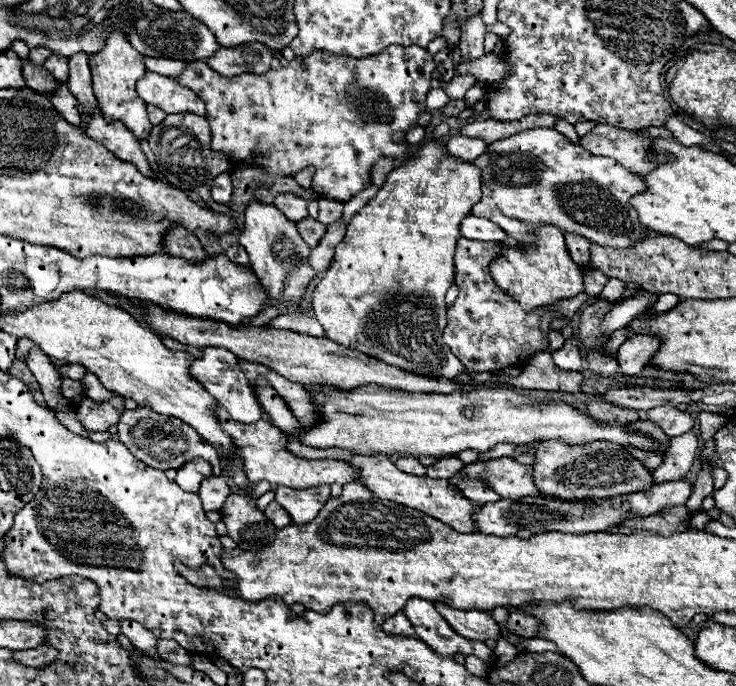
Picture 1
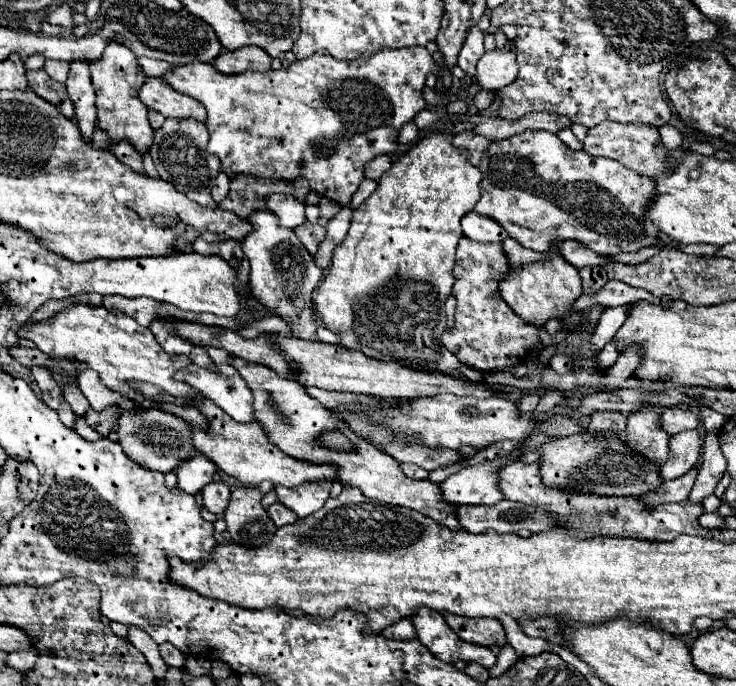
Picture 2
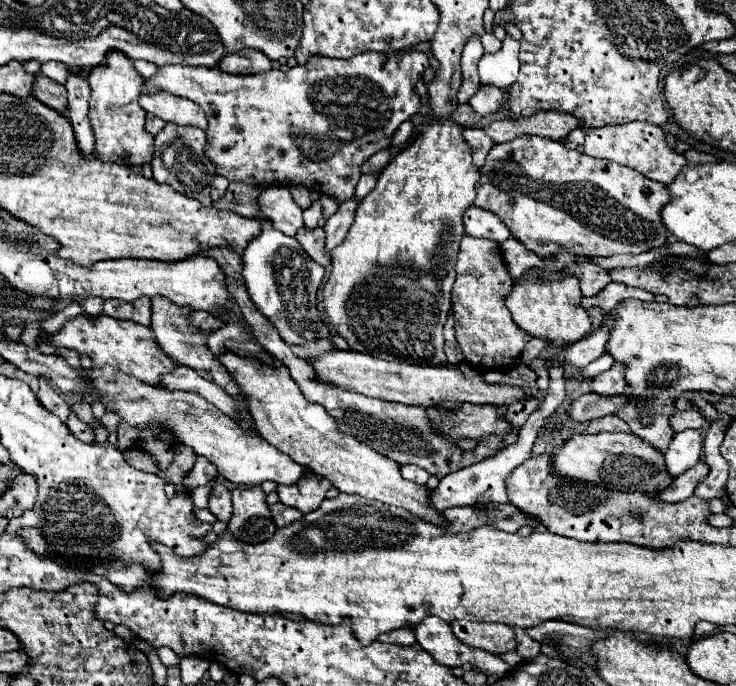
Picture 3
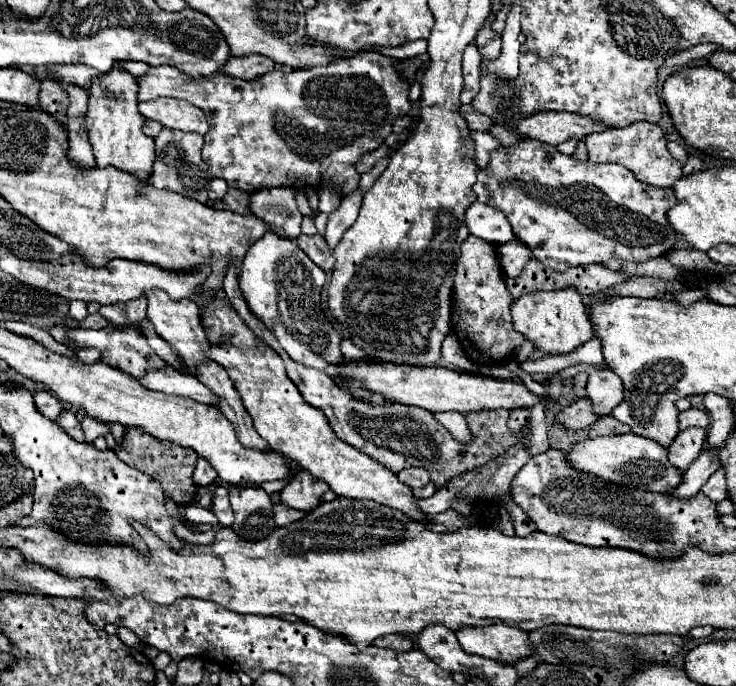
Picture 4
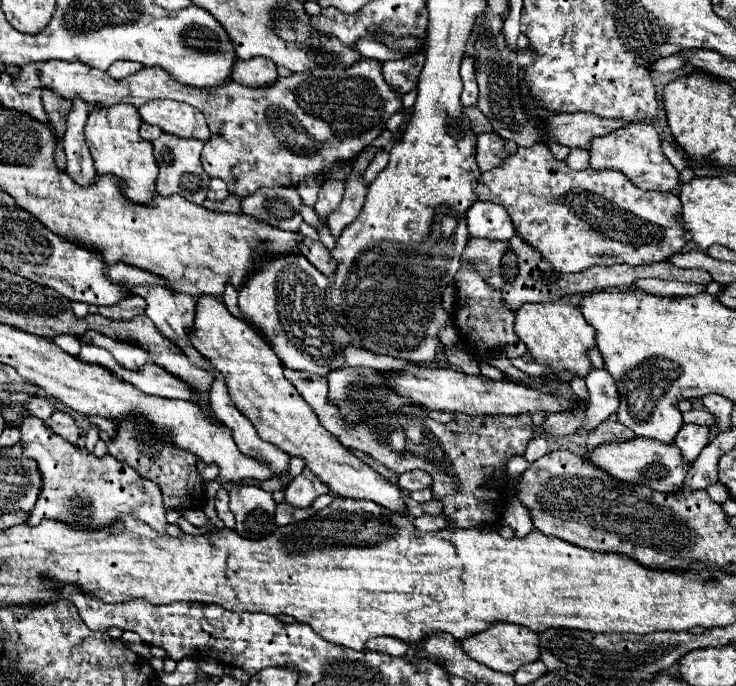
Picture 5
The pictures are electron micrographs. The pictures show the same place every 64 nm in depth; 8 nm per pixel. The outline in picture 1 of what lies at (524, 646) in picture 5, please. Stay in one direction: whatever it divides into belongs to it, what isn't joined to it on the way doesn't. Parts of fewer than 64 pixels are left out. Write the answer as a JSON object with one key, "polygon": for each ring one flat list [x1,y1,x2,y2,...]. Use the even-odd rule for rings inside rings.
{"polygon":[[434,604,436,610,442,614,442,618,464,638,468,640,490,640,490,638,498,638,500,628,496,626,496,622,490,618,490,614,480,612,480,610,456,610,456,608,448,608,448,604]]}

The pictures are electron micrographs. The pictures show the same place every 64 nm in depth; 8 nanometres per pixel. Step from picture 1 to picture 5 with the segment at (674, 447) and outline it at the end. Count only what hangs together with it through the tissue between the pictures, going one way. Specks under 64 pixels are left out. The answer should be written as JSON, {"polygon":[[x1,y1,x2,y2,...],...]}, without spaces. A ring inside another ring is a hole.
{"polygon":[[696,424,682,426,678,436,676,436,676,440,674,440,674,444,680,448,682,460,686,464,694,462,708,442,710,442,710,430,708,430,708,426,696,426]]}

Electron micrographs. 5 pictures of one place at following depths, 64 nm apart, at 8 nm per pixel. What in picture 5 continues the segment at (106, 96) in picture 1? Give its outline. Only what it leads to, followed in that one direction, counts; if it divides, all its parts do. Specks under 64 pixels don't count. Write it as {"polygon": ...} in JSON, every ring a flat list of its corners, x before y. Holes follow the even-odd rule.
{"polygon":[[114,104,108,108,92,108,86,120,86,142,90,146,92,158,94,158,94,166,98,174,114,174,122,180,124,186,124,194,128,196,128,200,136,202,136,204,152,204,152,196,156,194,156,176,158,176,158,164,154,162,154,152,152,152,152,142,144,140,140,136,140,114,136,110,136,106,132,104]]}

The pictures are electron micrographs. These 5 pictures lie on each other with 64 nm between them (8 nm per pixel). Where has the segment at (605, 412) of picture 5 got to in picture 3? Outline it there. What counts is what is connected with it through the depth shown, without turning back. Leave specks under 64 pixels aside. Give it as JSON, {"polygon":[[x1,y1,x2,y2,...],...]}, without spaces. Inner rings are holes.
{"polygon":[[616,362,610,370,602,372,592,380,592,392,596,394,624,394,628,392,628,384,624,378,626,364]]}

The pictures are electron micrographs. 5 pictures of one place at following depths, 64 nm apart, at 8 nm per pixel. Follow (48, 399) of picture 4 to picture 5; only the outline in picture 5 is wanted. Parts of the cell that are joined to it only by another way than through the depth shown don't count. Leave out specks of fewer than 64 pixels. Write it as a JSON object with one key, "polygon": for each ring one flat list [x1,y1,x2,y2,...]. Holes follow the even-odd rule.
{"polygon":[[34,396,34,400,28,402,28,410,30,410,30,414,46,420,56,408,54,408,52,400,48,400,48,396]]}

